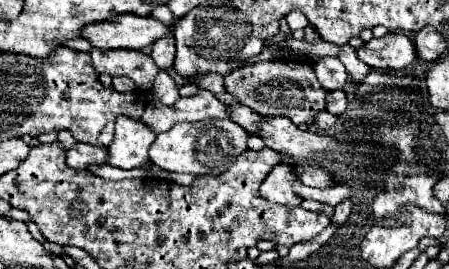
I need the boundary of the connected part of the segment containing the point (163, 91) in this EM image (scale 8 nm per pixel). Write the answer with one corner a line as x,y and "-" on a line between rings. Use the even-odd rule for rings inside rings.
159,70
153,88
158,98
157,100
164,105
173,105
180,98
179,88
165,70

